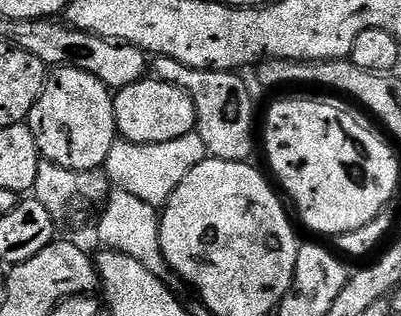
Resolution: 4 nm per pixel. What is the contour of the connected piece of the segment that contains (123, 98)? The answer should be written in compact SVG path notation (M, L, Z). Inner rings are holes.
M143 77L132 85L117 88L114 95L114 116L119 136L127 143L156 145L176 141L196 127L196 109L192 97L174 83Z

